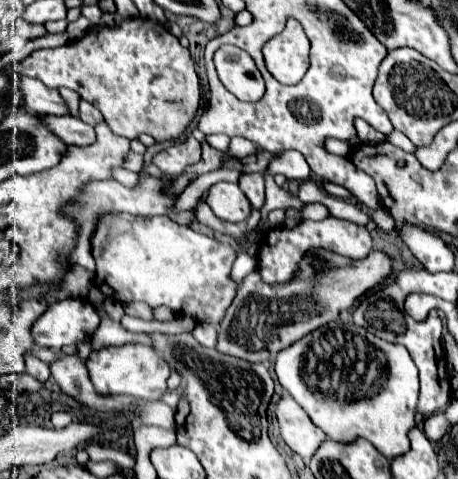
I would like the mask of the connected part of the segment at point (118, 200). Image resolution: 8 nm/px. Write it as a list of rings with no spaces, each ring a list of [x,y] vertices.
[[[141,175],[137,185],[135,187],[123,187],[121,183],[117,183],[115,179],[107,179],[107,181],[97,181],[97,183],[87,183],[85,185],[85,191],[81,191],[81,199],[83,199],[83,205],[77,209],[77,205],[69,203],[69,207],[65,207],[67,215],[77,223],[79,227],[79,233],[77,233],[77,239],[75,239],[75,247],[73,251],[69,253],[67,259],[61,261],[61,269],[63,273],[71,271],[71,267],[79,265],[83,269],[87,269],[89,273],[95,271],[95,259],[91,255],[91,243],[89,243],[89,237],[91,233],[95,231],[95,223],[97,223],[97,217],[101,213],[129,213],[129,215],[165,215],[165,217],[171,217],[175,223],[179,225],[195,225],[199,223],[197,217],[195,217],[195,209],[189,209],[189,211],[173,211],[173,205],[177,201],[177,195],[167,195],[163,193],[163,189],[167,185],[171,185],[177,177],[175,175],[163,175],[161,179],[159,177],[151,177],[151,175]]]

